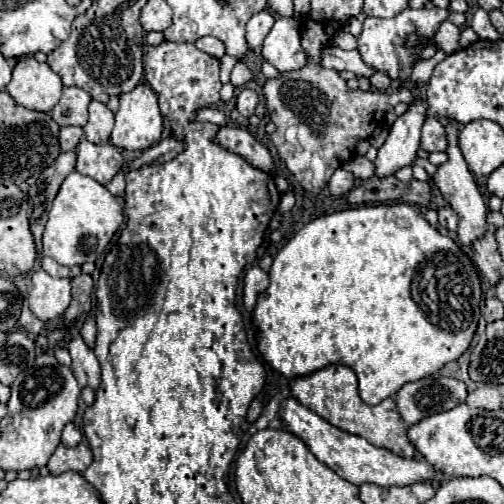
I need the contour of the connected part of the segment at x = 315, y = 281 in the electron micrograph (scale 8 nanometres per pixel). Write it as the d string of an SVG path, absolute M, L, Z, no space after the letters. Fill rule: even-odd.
M399 202L391 206L361 206L361 208L347 208L341 212L333 212L321 218L315 218L307 226L303 226L285 246L283 250L275 256L273 266L269 270L271 284L265 290L265 294L257 300L255 308L255 324L259 328L257 342L259 342L259 352L263 358L283 376L295 378L295 376L305 376L309 372L315 372L319 368L325 368L327 364L341 362L345 366L351 366L359 378L359 396L367 404L379 404L381 400L393 396L403 384L417 382L421 378L427 378L441 370L447 362L457 360L471 344L473 334L477 330L477 320L479 320L479 304L481 304L481 284L479 276L475 272L473 262L461 248L447 236L439 234L437 228L433 228L415 206Z

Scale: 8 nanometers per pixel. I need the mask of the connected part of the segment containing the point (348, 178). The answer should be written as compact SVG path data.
M337 168L327 186L329 186L329 194L331 196L335 196L335 198L345 196L355 186L355 176L351 172L343 170L343 168Z

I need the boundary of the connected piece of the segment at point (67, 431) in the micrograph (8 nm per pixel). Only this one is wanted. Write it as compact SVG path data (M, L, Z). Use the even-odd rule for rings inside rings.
M69 422L69 424L63 428L61 444L63 444L63 446L77 446L81 440L83 440L81 430L79 430L75 424L71 424L71 422Z

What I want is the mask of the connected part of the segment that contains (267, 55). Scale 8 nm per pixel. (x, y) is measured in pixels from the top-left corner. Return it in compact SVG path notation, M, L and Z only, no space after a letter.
M277 18L265 38L261 54L263 60L273 64L279 72L303 68L309 62L309 56L301 46L297 18Z

